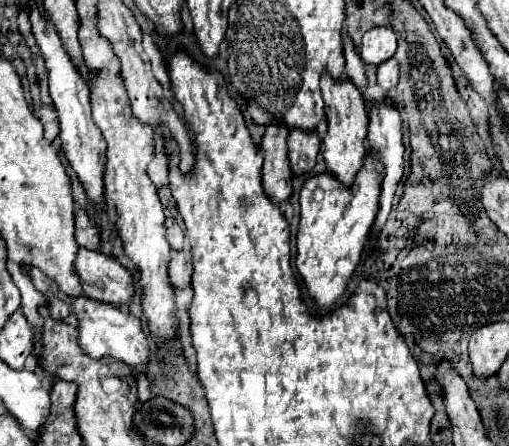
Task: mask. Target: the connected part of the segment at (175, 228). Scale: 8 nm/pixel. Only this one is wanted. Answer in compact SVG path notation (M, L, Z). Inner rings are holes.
M174 218L166 220L166 240L168 240L168 244L170 244L172 250L182 250L184 232L182 232L182 228L178 226L178 222Z

